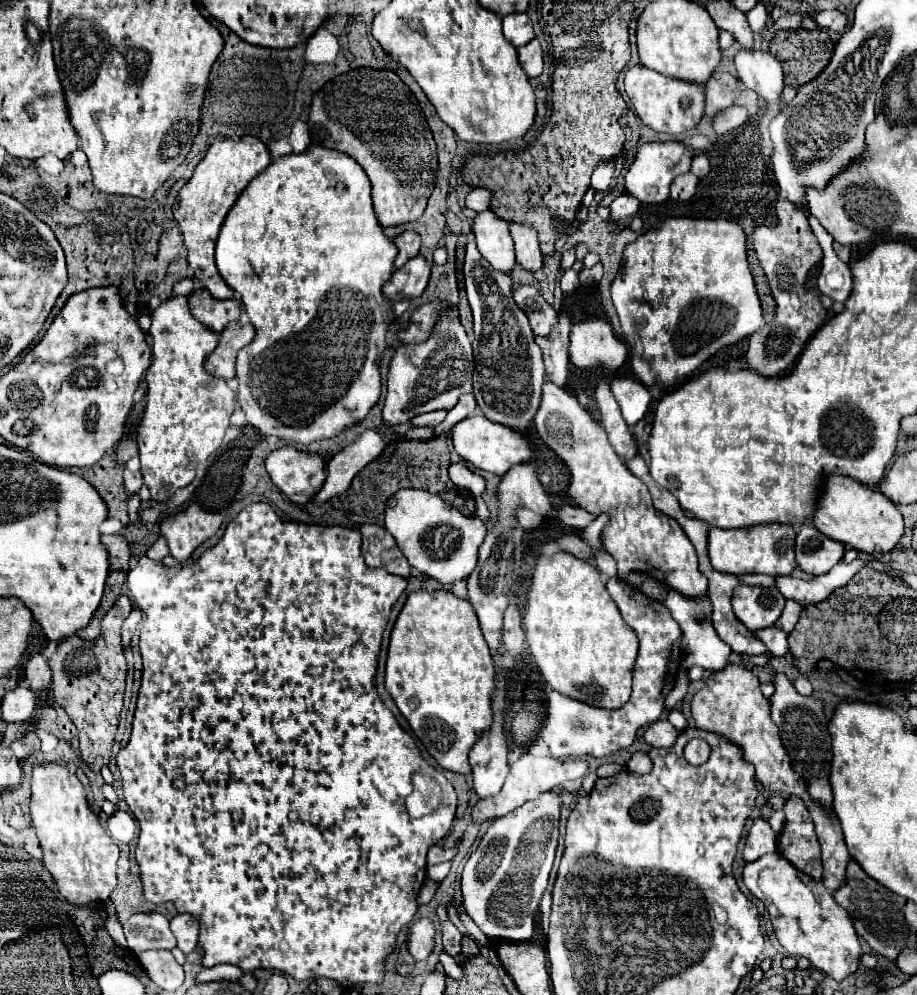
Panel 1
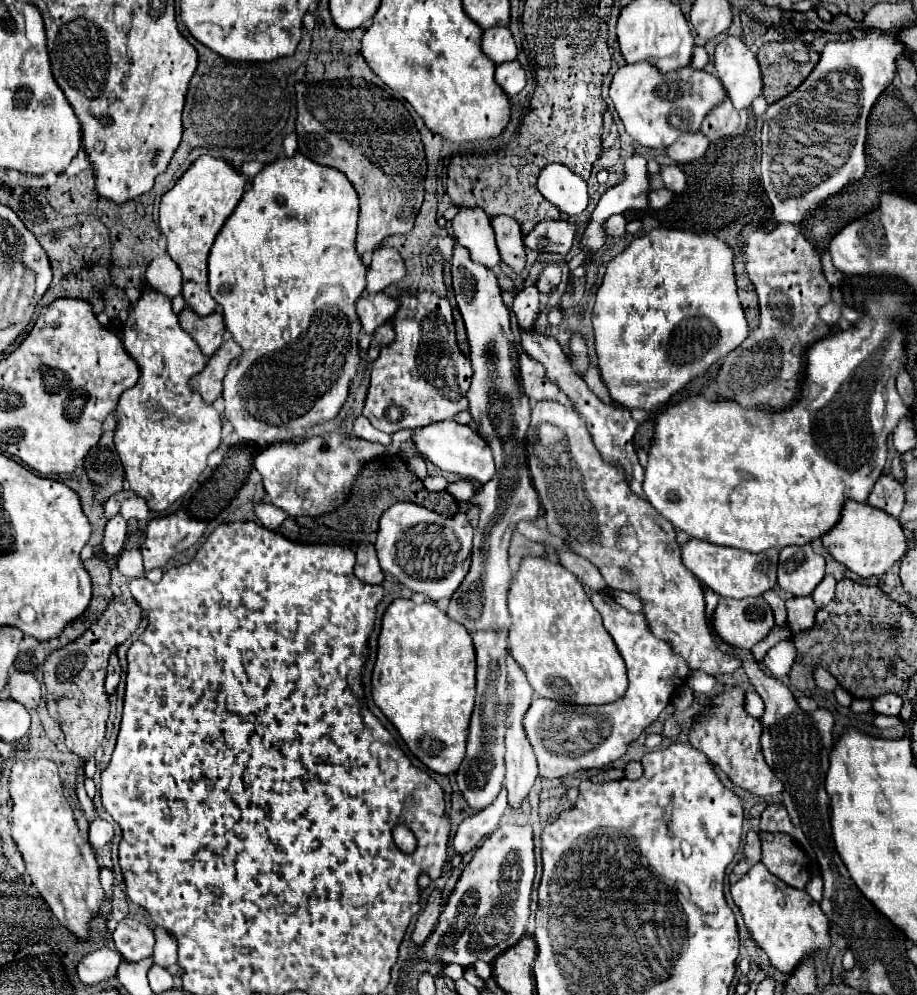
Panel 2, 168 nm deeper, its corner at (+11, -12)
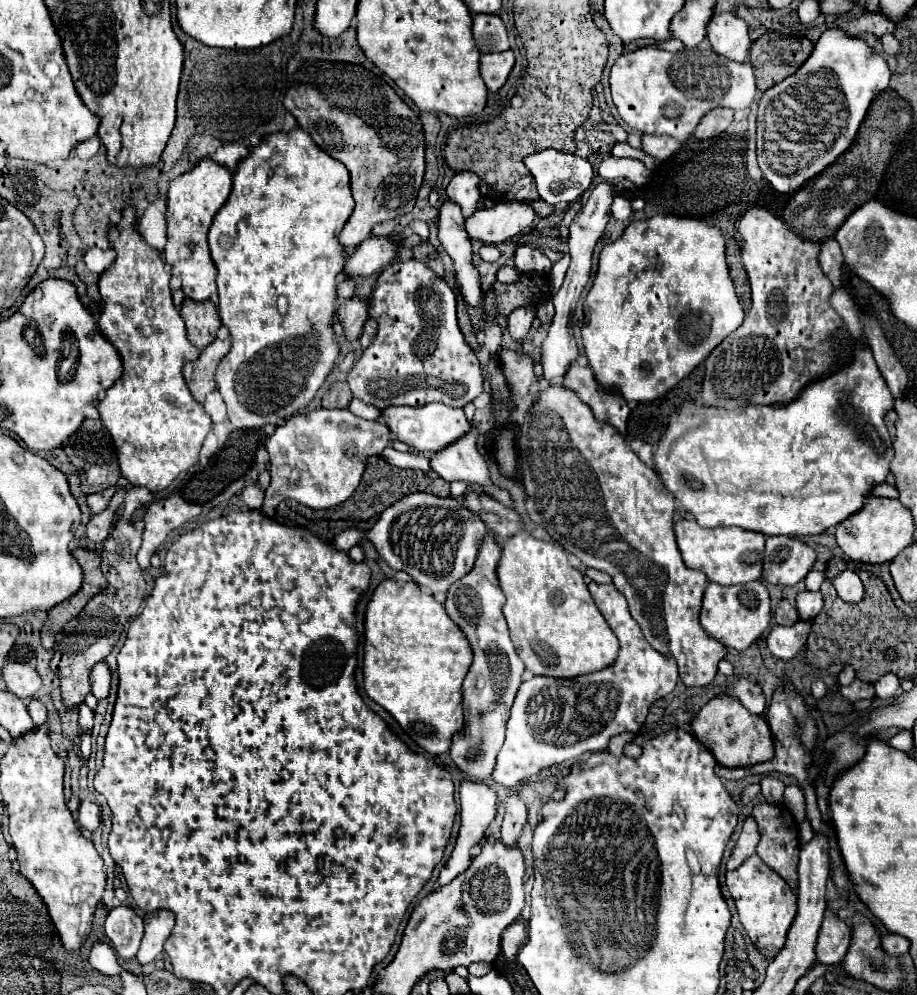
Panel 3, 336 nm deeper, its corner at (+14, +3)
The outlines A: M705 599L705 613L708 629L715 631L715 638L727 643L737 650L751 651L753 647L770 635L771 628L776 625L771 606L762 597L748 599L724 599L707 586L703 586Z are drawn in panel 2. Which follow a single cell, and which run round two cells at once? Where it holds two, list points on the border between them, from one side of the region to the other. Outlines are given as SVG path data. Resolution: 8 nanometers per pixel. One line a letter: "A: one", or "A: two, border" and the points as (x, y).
A: two, border (720, 597), (711, 614), (711, 629)

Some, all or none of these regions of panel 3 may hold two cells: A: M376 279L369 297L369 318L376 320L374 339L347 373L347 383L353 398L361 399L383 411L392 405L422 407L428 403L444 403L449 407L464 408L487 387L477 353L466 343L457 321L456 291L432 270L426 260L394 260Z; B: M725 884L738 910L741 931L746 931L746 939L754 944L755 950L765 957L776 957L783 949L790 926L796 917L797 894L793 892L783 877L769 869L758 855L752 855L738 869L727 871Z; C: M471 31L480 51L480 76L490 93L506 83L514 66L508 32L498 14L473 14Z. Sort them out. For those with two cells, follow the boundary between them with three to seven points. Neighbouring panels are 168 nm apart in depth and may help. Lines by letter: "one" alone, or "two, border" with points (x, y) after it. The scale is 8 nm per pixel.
A: one
B: one
C: two, border (509, 49), (495, 52), (481, 54)

